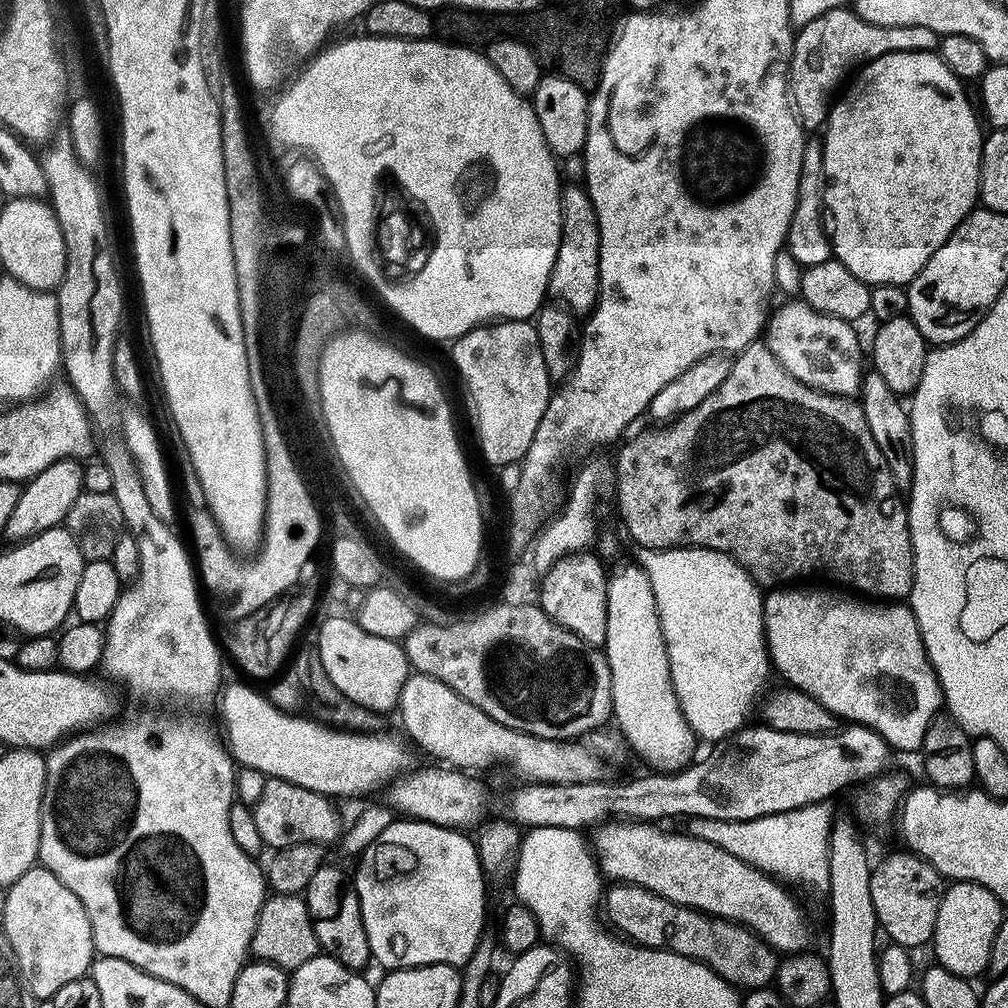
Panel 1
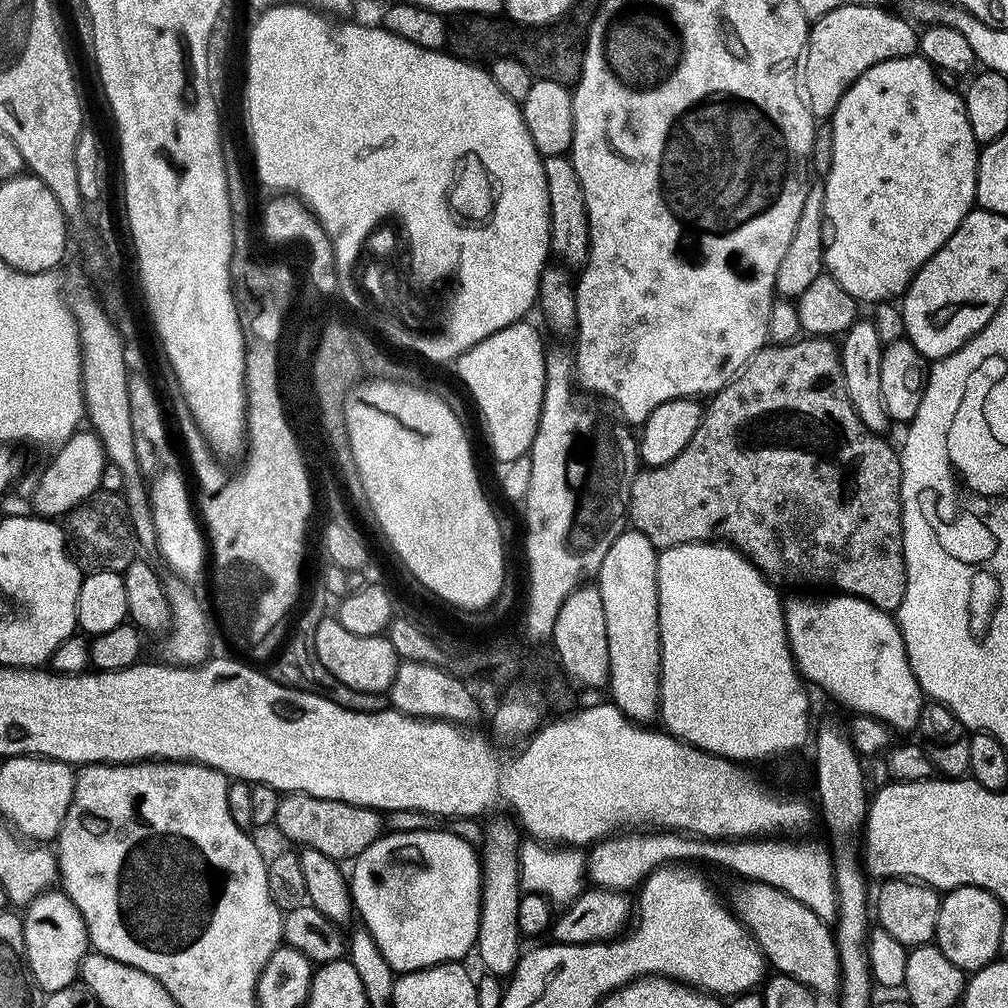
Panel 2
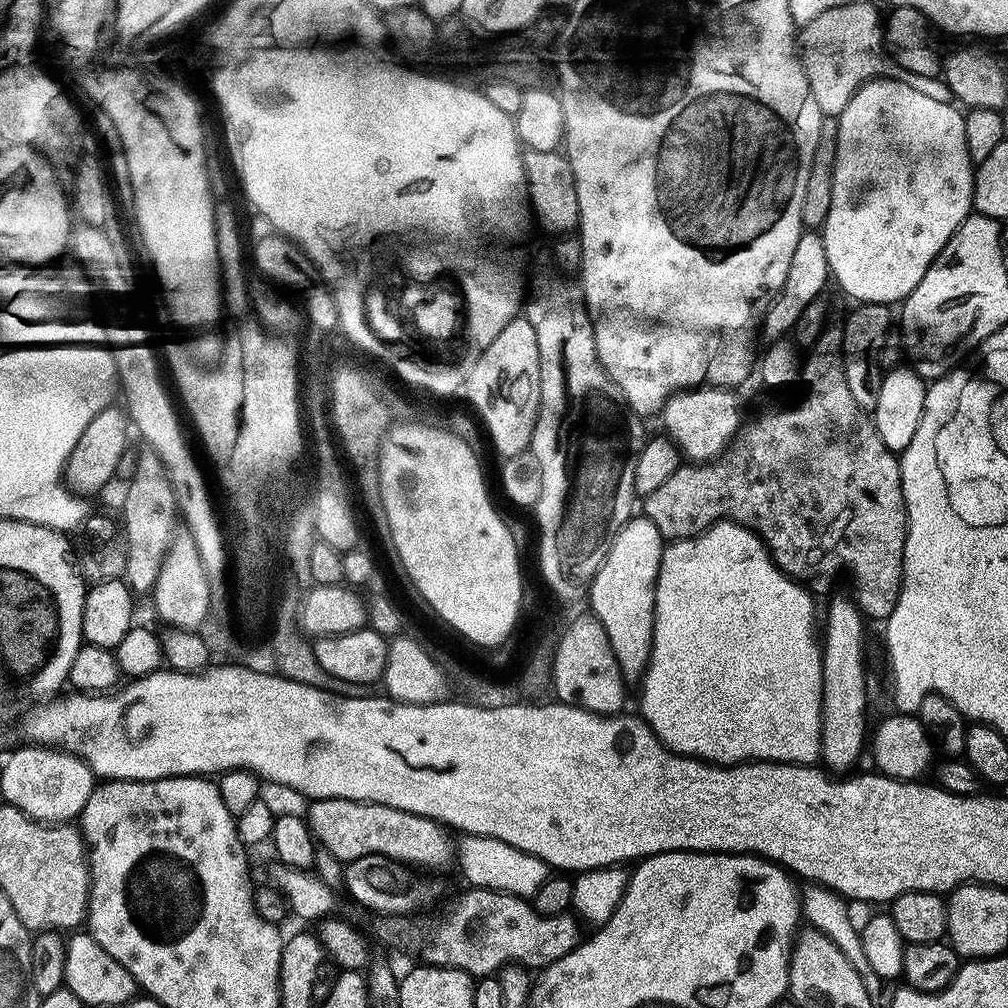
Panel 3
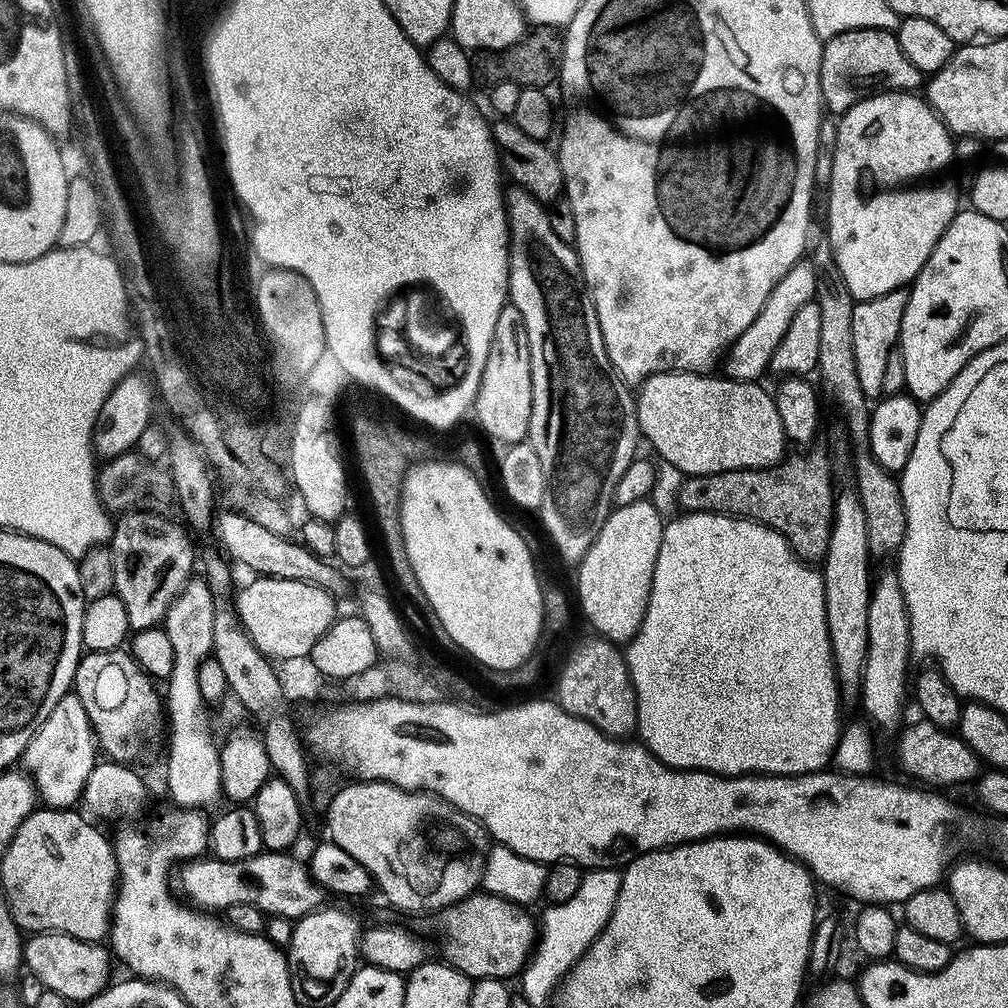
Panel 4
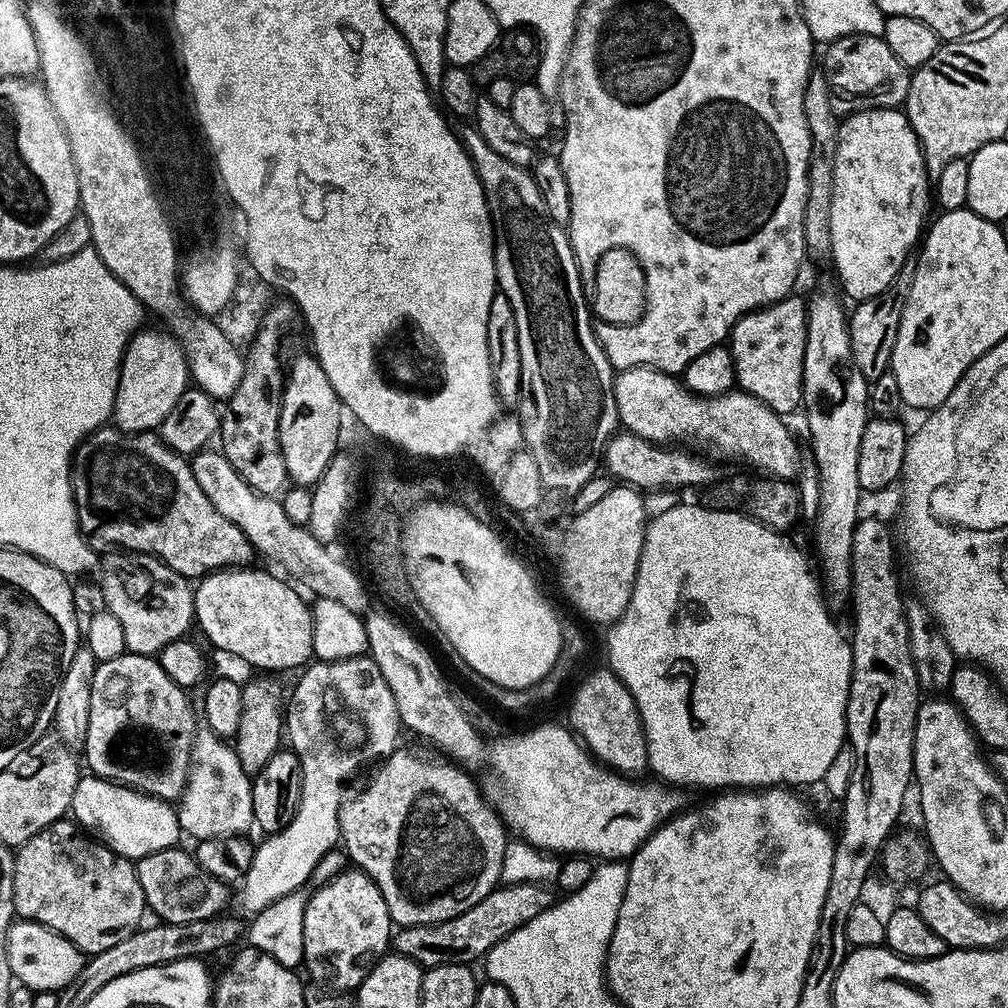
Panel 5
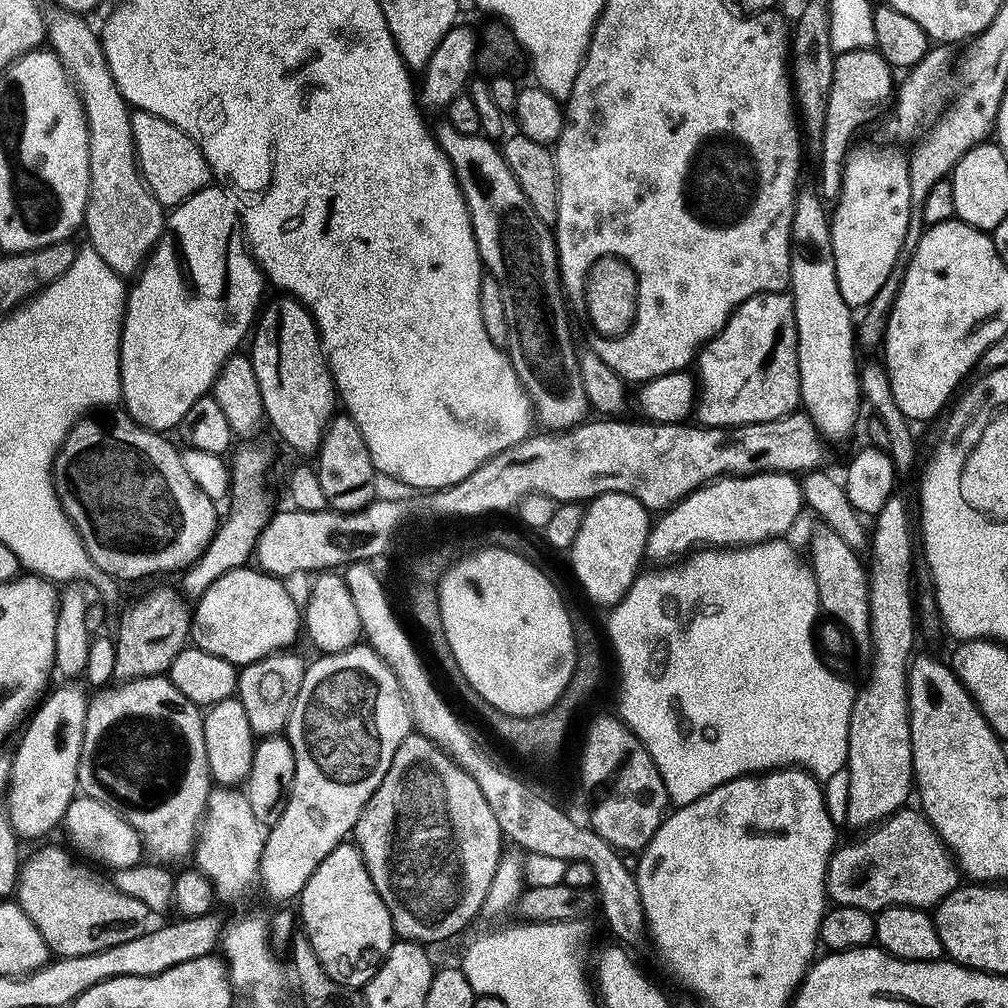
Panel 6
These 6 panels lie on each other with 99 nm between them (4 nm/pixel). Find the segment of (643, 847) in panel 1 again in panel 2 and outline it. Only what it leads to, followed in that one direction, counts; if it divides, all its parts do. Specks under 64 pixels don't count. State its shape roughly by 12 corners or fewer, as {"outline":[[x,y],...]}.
{"outline":[[769,884],[730,907],[764,959],[821,997],[840,990],[833,929]]}

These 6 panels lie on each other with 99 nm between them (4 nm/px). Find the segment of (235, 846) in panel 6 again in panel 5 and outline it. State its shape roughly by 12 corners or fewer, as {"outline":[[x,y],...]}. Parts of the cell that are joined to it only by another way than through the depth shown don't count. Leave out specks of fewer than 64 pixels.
{"outline":[[207,726],[192,738],[178,798],[197,841],[254,824],[252,781]]}

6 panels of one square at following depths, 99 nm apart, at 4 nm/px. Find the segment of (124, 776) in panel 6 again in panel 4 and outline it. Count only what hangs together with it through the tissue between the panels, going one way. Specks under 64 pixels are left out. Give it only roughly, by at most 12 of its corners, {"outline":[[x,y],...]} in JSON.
{"outline":[[85,651],[74,695],[99,751],[132,766],[162,696],[131,651]]}

